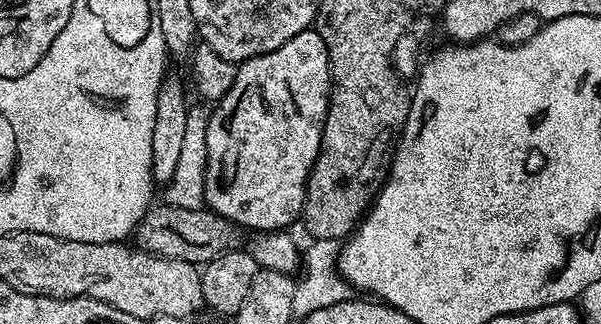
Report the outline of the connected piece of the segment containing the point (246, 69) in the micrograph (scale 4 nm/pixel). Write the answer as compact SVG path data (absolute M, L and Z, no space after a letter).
M314 29L297 33L297 37L285 41L285 45L238 64L233 89L229 89L229 93L211 107L205 133L206 206L240 228L287 229L294 219L296 222L303 213L307 178L317 161L330 97L331 66L327 60L325 41Z

